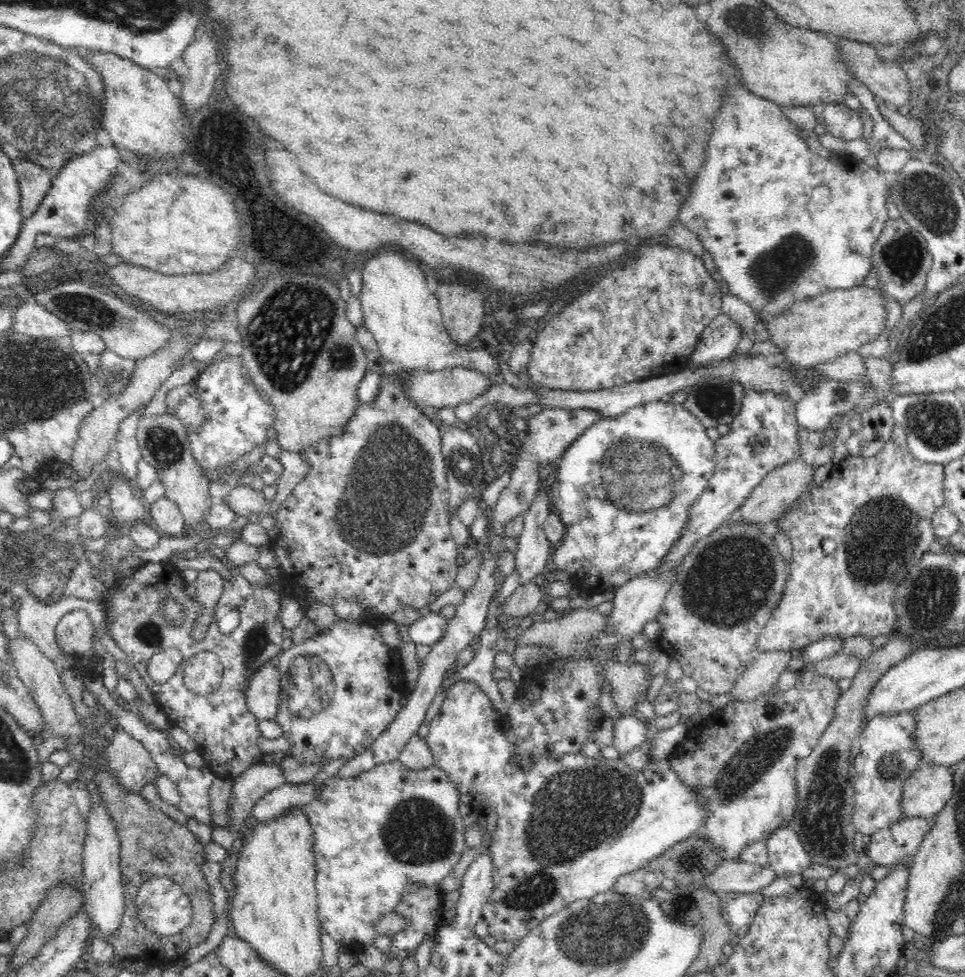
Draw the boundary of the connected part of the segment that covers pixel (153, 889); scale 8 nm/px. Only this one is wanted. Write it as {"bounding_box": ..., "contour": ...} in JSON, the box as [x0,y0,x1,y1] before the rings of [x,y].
{"bounding_box":[135,877,193,936],"contour":[[[150,877],[142,883],[135,900],[139,919],[145,927],[158,936],[172,936],[190,926],[193,920],[192,901],[182,887],[170,877]]]}

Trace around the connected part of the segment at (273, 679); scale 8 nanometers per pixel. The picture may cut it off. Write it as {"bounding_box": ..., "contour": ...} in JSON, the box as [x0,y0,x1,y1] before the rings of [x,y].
{"bounding_box":[246,661,281,720],"contour":[[[274,661],[254,672],[246,684],[246,705],[257,719],[275,720],[280,702],[281,674]]]}

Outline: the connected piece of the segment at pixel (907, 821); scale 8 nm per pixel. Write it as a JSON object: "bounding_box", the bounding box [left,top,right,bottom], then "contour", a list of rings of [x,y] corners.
{"bounding_box":[865,818,933,865],"contour":[[[903,818],[890,828],[882,828],[870,837],[865,852],[877,865],[898,864],[902,858],[913,858],[933,819]]]}

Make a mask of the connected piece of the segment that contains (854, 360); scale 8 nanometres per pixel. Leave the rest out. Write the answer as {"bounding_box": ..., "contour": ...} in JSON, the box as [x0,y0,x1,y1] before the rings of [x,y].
{"bounding_box":[821,352,866,382],"contour":[[[848,352],[842,356],[836,357],[830,362],[821,366],[823,374],[826,378],[841,380],[842,382],[856,382],[860,378],[866,376],[866,365],[861,354],[856,352]]]}

